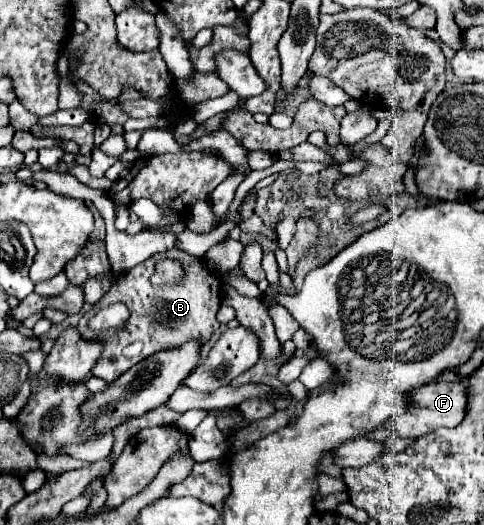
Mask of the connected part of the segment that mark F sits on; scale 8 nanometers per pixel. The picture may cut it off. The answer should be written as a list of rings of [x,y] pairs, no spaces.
[[[431,382],[427,386],[419,386],[411,390],[411,406],[407,408],[407,414],[389,418],[381,428],[389,430],[399,438],[419,438],[419,434],[433,432],[439,426],[445,428],[455,428],[463,418],[465,418],[465,408],[467,408],[467,392],[465,392],[463,382]]]

